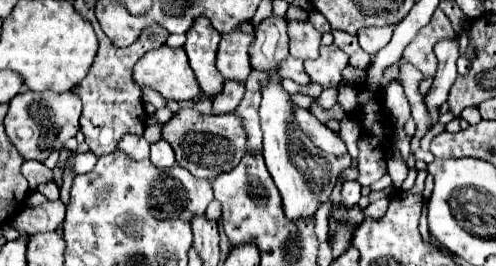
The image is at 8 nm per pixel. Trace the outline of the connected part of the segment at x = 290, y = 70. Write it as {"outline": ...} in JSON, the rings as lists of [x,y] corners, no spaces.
{"outline":[[[288,56],[288,58],[282,62],[280,72],[282,72],[282,74],[280,74],[282,78],[290,78],[290,80],[294,80],[294,82],[300,84],[300,86],[310,86],[310,78],[308,78],[308,74],[306,74],[306,70],[304,70],[302,60],[296,60],[296,58]]]}

